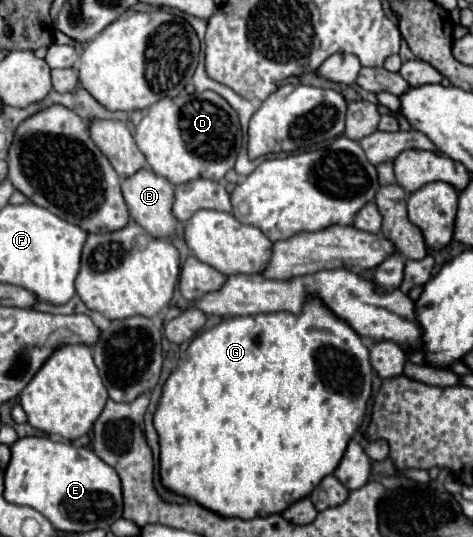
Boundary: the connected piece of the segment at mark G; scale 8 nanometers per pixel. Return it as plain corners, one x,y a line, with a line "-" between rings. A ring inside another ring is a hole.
308,298
300,314
292,312
270,312
256,316
236,316
224,318
214,328
198,334
186,348
184,364
170,374
162,388
162,398
154,414
154,426
160,436
160,476
162,484
176,494
196,500
212,512
222,512
222,516
242,516
244,520
254,516
268,516
284,512
294,500
308,496
324,476
332,474
340,464
344,450
352,436
364,422
366,402
372,392
372,366
368,358
368,348
362,338
354,332
350,324
340,320
320,298

